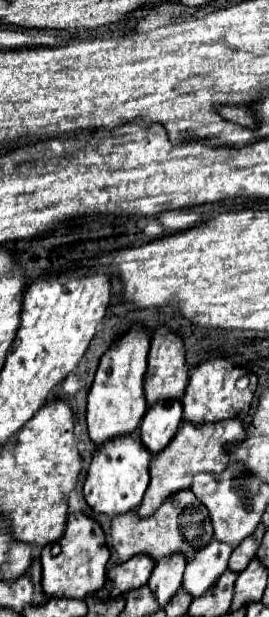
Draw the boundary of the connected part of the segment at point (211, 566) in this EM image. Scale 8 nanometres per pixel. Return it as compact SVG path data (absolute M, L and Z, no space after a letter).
M218 539L206 543L206 547L200 549L198 555L190 559L190 563L186 563L182 587L192 597L204 595L212 587L212 583L226 571L230 553L232 547L226 543L218 543Z

